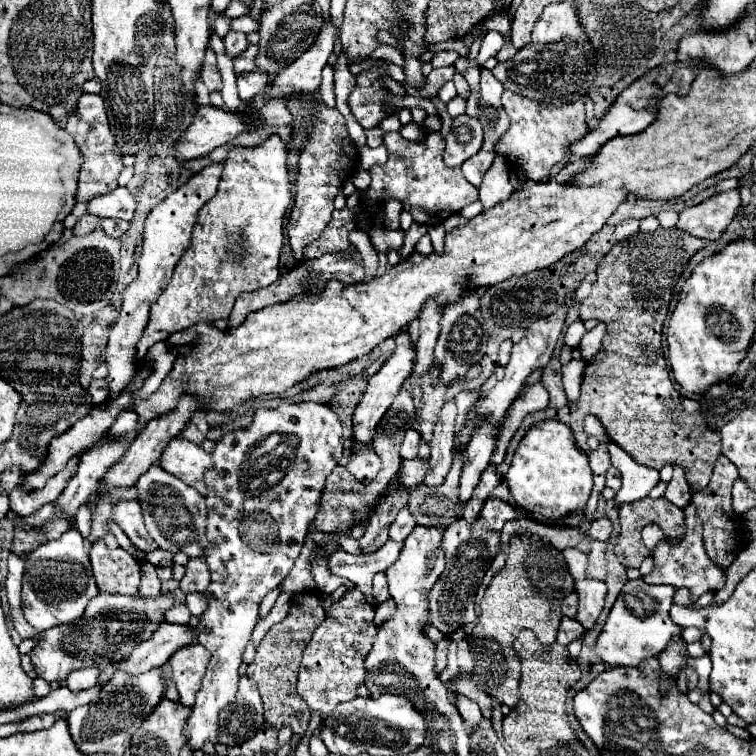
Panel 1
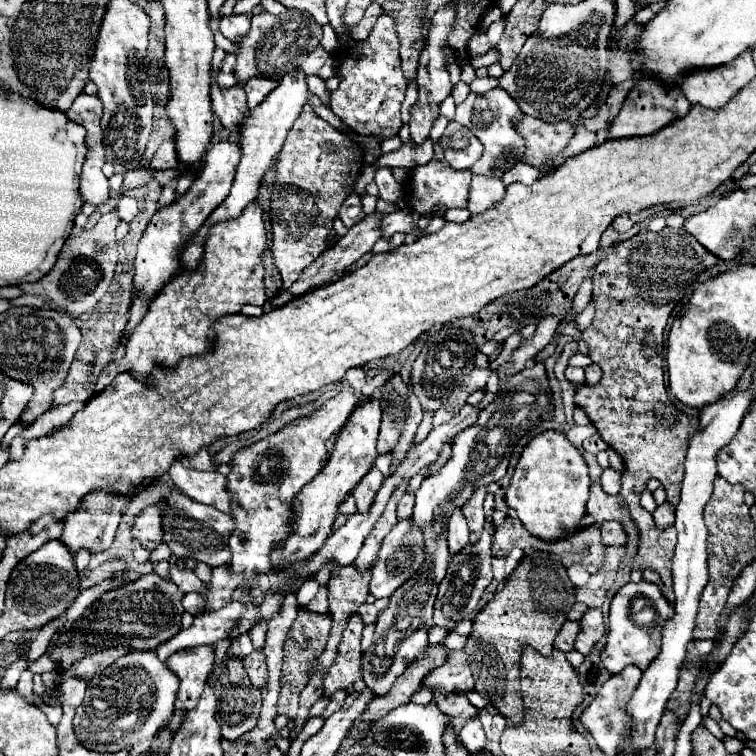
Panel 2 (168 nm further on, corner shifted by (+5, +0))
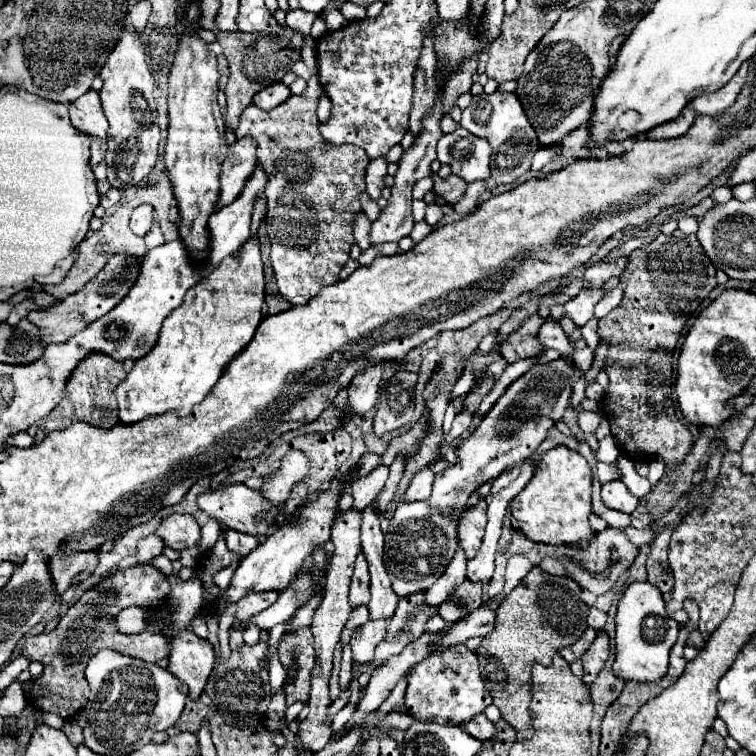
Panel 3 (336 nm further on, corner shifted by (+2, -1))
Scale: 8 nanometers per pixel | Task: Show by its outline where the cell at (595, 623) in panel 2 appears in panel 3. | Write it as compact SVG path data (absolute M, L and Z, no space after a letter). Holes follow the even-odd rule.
M601 631L601 633L597 635L597 639L593 641L593 645L589 647L589 651L581 657L583 667L585 667L585 671L583 671L583 681L585 681L587 685L593 685L593 681L597 679L599 671L603 669L607 657L609 657L609 637Z

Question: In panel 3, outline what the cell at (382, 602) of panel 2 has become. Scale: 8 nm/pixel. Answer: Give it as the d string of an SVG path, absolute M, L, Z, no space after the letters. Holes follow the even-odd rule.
M385 619L369 621L363 627L355 629L355 633L351 637L353 663L369 665L375 657L375 645L385 637L385 633L387 633L387 621Z

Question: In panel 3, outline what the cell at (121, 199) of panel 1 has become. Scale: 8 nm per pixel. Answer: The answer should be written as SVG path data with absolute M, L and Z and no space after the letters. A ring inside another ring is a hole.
M141 205L133 211L131 215L131 231L139 237L143 237L145 233L149 233L153 225L153 207L151 205Z

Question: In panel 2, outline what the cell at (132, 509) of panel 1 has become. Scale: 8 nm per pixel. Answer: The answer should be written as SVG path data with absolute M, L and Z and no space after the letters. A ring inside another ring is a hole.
M150 506L144 508L138 516L134 516L132 538L146 550L154 550L162 542L162 526L160 526L160 508Z

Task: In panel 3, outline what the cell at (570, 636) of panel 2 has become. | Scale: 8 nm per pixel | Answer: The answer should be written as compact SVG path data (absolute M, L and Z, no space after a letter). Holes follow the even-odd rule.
M587 629L587 631L581 635L581 639L579 639L577 643L565 647L565 649L561 651L561 655L563 655L569 663L575 661L575 659L579 659L579 657L589 649L589 645L591 645L591 641L593 641L595 637L597 637L597 631L595 631L595 629Z

